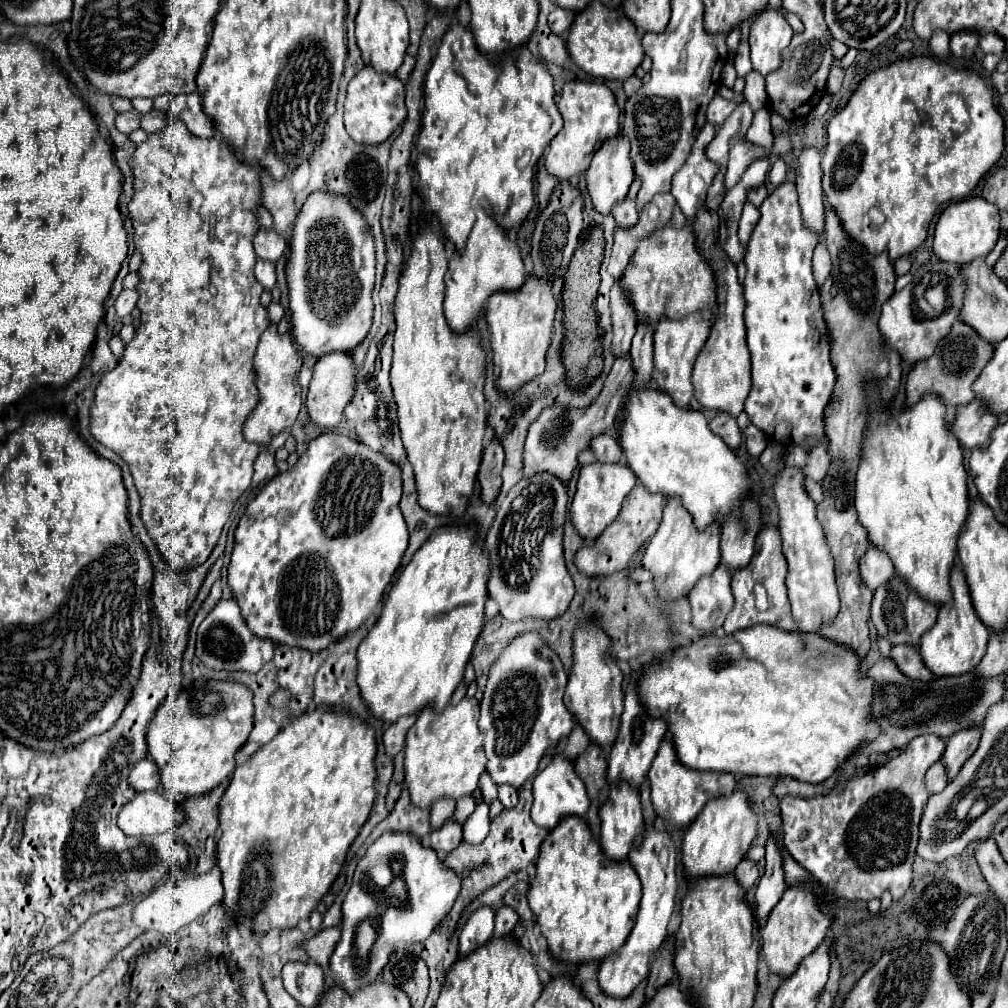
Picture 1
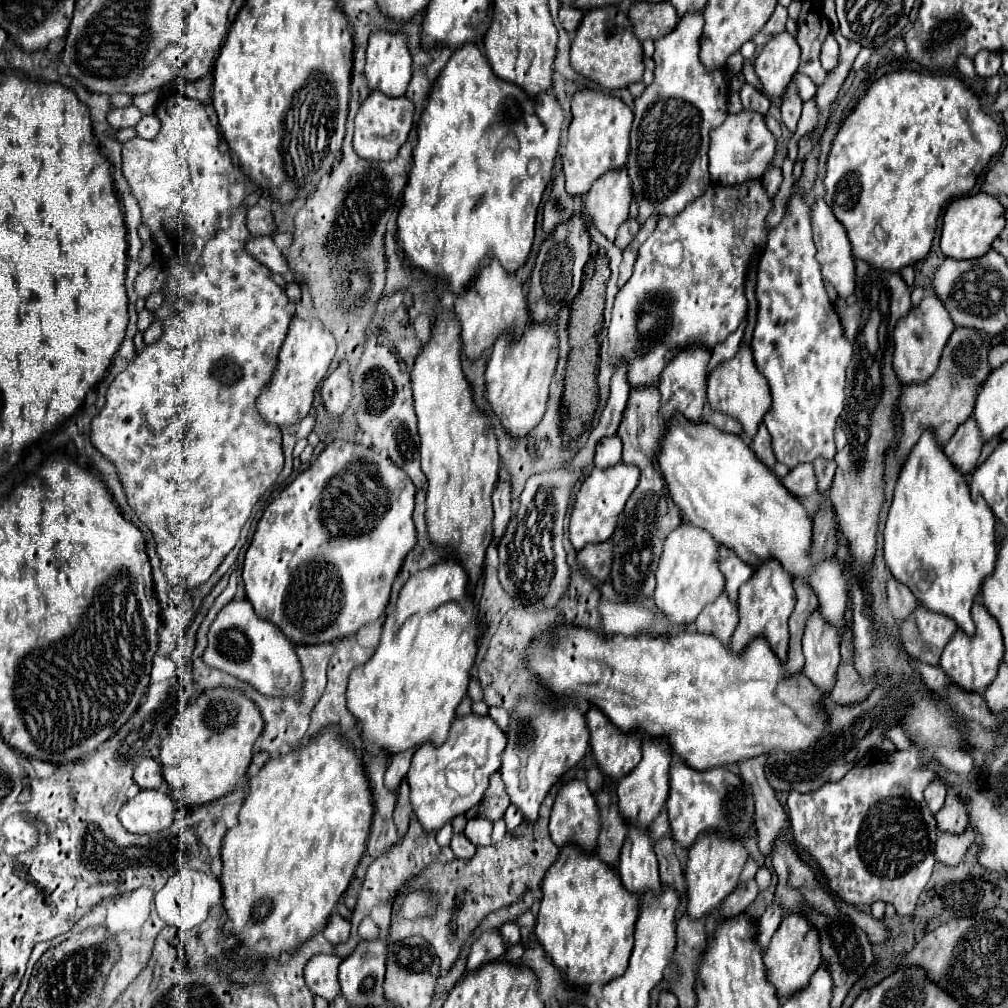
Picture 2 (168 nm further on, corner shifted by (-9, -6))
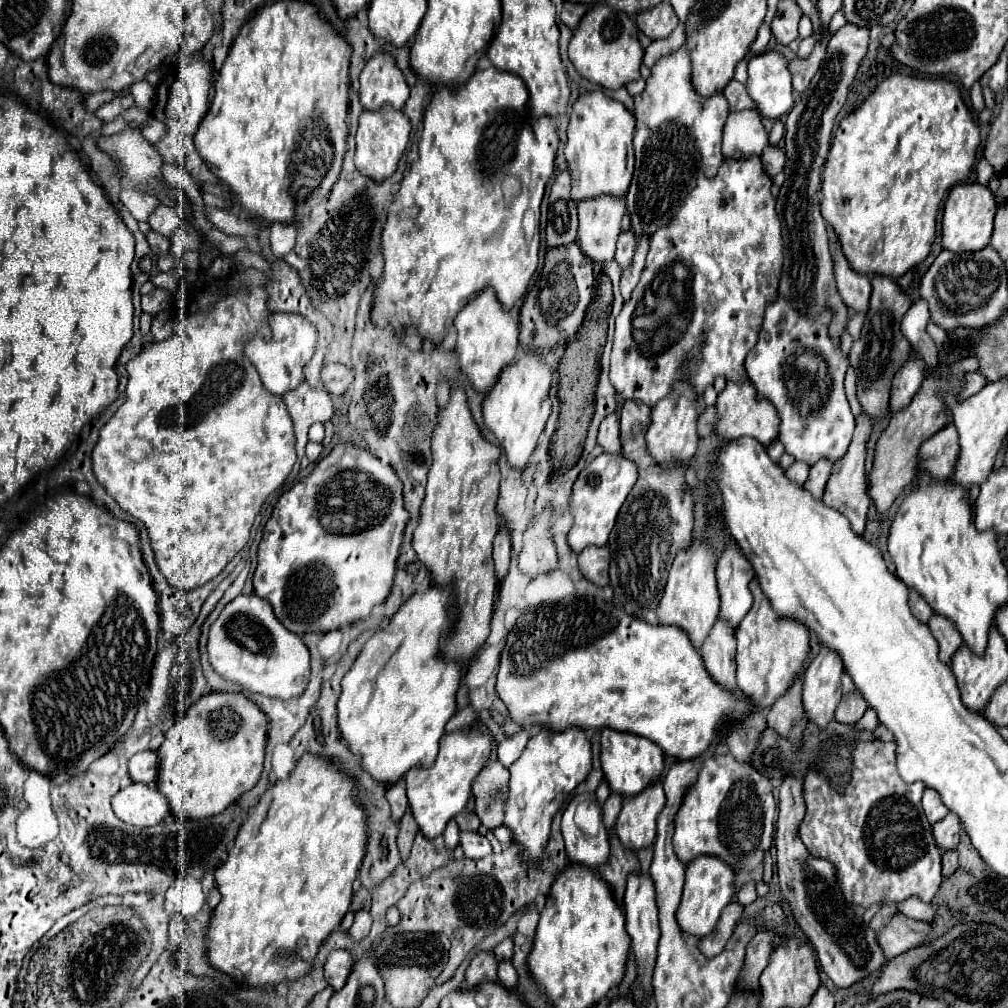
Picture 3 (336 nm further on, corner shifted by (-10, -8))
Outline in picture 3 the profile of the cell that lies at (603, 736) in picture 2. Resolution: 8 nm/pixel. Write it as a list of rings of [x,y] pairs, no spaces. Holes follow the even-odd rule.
[[[611,729],[601,731],[601,767],[613,793],[623,797],[635,797],[649,785],[661,781],[665,773],[663,751],[645,737],[631,733],[613,733]]]

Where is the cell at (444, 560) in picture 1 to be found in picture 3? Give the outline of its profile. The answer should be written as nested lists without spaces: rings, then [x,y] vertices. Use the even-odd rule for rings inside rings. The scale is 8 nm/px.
[[[429,587],[427,593],[409,597],[405,605],[391,617],[389,625],[377,631],[357,655],[349,673],[341,681],[341,697],[337,703],[339,731],[347,741],[353,755],[359,757],[363,771],[367,771],[375,781],[393,785],[413,767],[431,767],[439,753],[439,739],[445,733],[445,723],[455,713],[455,693],[461,683],[459,663],[447,663],[439,655],[441,637],[451,631],[455,611],[453,611],[453,591]]]

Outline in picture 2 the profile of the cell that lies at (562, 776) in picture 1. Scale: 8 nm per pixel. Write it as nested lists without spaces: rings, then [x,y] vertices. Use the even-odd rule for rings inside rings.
[[[584,781],[562,783],[556,793],[556,801],[554,801],[552,815],[550,815],[550,835],[552,835],[554,843],[558,847],[562,847],[566,843],[578,843],[580,847],[586,847],[586,851],[592,851],[596,847],[600,827],[602,827],[600,811],[598,811],[596,799],[594,799],[592,791],[588,789],[588,785]]]

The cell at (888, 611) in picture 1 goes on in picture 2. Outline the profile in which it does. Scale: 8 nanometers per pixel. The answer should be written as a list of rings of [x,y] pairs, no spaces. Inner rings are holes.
[[[918,603],[918,607],[898,625],[898,639],[912,659],[938,665],[942,649],[954,631],[956,623],[950,617],[934,613]]]

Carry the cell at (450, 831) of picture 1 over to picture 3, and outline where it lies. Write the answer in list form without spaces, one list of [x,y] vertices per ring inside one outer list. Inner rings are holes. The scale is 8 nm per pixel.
[[[461,831],[461,847],[469,859],[483,859],[491,853],[491,843],[479,831]]]

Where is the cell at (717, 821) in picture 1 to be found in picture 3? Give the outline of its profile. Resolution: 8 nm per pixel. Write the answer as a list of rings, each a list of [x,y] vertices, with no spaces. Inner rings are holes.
[[[699,857],[699,861],[691,861],[685,869],[685,887],[683,887],[683,897],[681,905],[677,909],[677,923],[683,933],[695,935],[695,937],[705,937],[709,935],[719,917],[723,907],[731,901],[735,891],[735,873],[723,865],[723,861],[715,861],[715,857]]]

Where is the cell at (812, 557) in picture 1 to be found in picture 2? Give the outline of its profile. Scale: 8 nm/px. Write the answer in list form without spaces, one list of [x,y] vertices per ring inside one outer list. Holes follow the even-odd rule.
[[[820,609],[810,613],[804,629],[804,675],[824,693],[828,693],[834,687],[834,673],[840,663],[842,635],[838,631],[840,629],[836,625],[822,617]]]

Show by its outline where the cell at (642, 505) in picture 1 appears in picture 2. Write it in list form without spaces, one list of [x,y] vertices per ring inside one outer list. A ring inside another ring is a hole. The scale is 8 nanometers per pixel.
[[[608,539],[606,543],[584,547],[578,551],[578,563],[584,565],[598,581],[606,581],[614,563],[614,543]]]

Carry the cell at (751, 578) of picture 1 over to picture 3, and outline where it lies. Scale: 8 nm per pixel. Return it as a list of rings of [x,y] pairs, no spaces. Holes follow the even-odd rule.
[[[757,579],[749,583],[749,589],[753,593],[753,607],[741,621],[741,625],[735,631],[737,639],[737,681],[739,689],[759,707],[769,709],[787,689],[793,685],[793,681],[801,675],[803,663],[809,659],[809,629],[803,627],[799,621],[791,621],[783,615],[779,615],[773,607],[767,595],[763,593]]]

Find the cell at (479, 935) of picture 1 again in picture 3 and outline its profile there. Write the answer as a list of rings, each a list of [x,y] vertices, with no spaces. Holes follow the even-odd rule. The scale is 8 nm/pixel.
[[[479,953],[471,961],[471,965],[467,967],[465,981],[467,981],[469,989],[475,989],[475,987],[479,987],[481,983],[487,983],[487,981],[497,981],[497,961],[495,961],[495,957],[491,953]]]

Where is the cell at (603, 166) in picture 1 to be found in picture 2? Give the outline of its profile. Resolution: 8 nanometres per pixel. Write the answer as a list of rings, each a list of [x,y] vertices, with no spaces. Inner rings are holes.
[[[626,167],[606,171],[586,193],[586,213],[606,239],[614,241],[618,227],[628,219],[632,197],[634,193]]]

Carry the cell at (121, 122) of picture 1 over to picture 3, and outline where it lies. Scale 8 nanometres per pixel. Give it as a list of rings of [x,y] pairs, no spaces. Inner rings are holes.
[[[117,95],[117,97],[111,99],[109,103],[101,105],[101,107],[95,111],[95,115],[97,115],[101,121],[113,121],[119,113],[123,113],[125,109],[129,109],[129,107],[133,107],[133,105],[135,105],[135,101],[133,101],[131,95]]]

